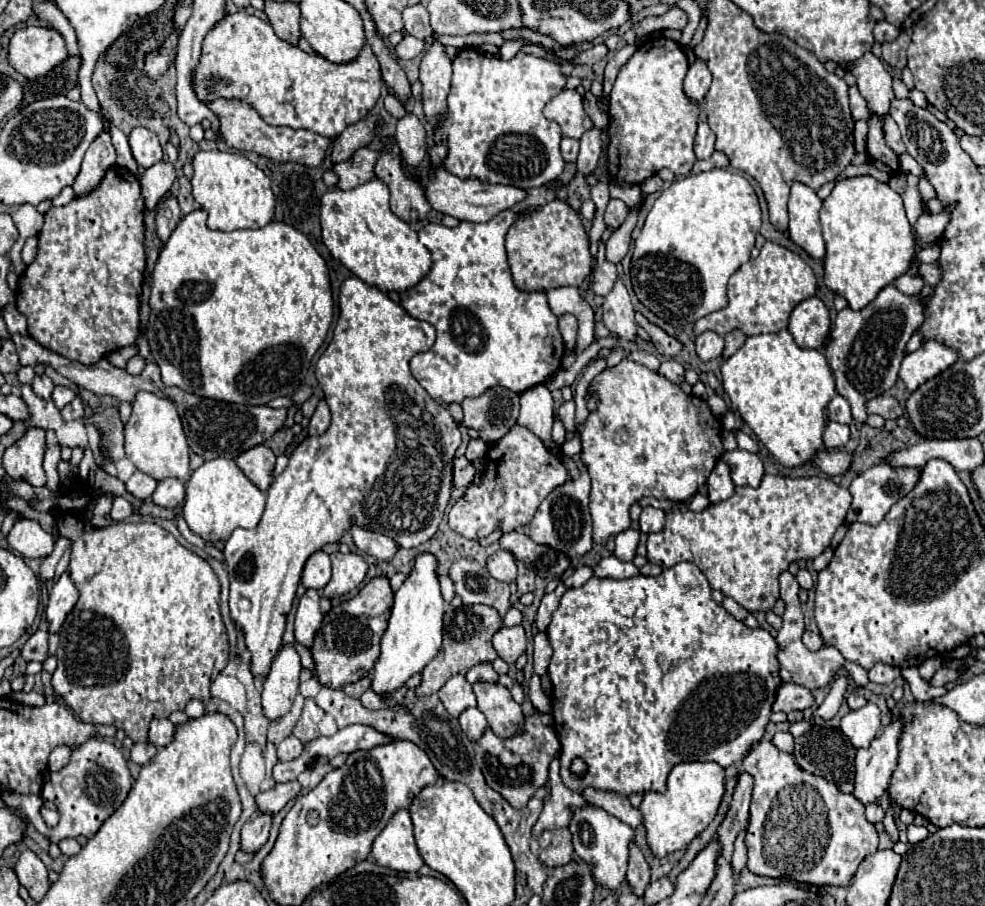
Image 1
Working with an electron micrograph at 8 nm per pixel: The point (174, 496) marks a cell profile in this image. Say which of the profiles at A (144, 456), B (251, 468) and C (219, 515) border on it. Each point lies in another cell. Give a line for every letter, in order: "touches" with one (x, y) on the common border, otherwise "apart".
A: touches (172, 477)
B: apart
C: touches (184, 492)

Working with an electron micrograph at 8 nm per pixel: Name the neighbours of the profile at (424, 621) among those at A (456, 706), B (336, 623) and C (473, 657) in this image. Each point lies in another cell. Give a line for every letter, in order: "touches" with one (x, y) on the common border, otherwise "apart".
A: apart
B: touches (383, 634)
C: touches (441, 641)

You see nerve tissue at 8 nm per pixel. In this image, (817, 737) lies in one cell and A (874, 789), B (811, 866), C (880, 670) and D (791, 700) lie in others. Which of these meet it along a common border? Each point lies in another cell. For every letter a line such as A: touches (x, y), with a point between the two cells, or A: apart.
A: touches (854, 771)
B: touches (819, 775)
C: apart
D: apart

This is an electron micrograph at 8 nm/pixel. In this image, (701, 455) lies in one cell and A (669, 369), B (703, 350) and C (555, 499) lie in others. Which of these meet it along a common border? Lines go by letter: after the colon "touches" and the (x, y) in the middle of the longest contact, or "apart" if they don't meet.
A: touches (668, 379)
B: apart
C: touches (588, 504)

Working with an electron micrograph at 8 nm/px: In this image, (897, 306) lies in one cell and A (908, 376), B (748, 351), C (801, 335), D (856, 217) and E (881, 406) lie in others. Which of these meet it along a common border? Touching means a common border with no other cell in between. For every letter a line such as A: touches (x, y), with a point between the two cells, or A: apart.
A: touches (900, 367)
B: touches (831, 371)
C: touches (828, 339)
D: touches (871, 300)
E: touches (871, 398)

